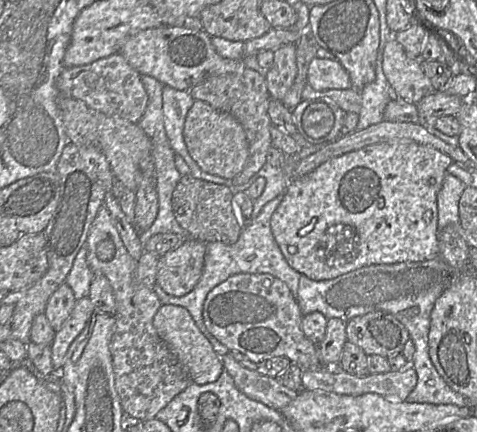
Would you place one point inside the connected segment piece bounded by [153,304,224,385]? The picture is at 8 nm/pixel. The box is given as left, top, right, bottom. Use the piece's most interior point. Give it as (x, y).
(174, 324)

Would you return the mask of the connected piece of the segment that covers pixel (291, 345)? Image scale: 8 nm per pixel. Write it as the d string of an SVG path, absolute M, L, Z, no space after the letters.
M240 273L227 278L214 287L203 305L203 321L207 330L230 351L239 351L253 362L273 357L286 357L303 370L321 367L317 345L304 334L301 326L303 314L289 287L269 273Z

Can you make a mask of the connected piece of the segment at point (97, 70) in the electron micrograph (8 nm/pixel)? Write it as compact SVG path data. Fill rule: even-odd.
M115 53L90 64L64 68L56 86L60 93L79 99L97 111L139 123L147 106L147 92L141 76L121 53Z

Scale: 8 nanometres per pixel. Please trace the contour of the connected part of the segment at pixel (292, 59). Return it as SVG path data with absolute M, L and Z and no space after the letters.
M296 44L281 46L274 51L273 65L265 76L270 98L282 101L296 75Z

